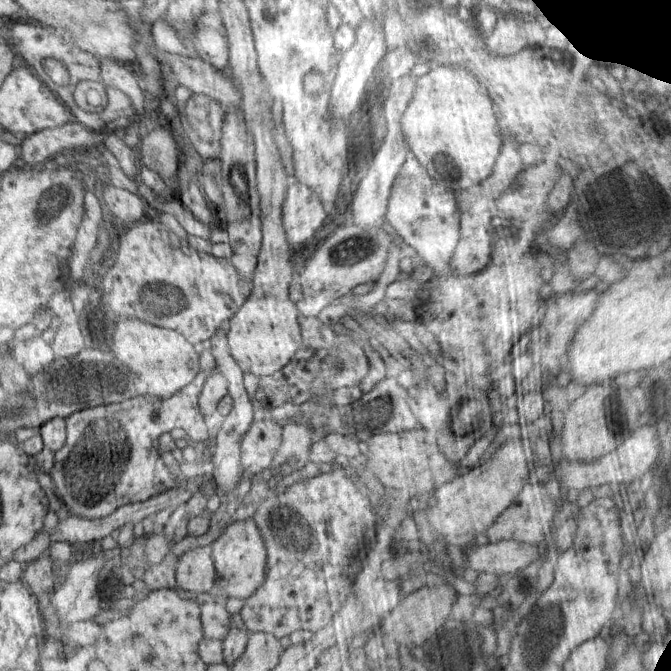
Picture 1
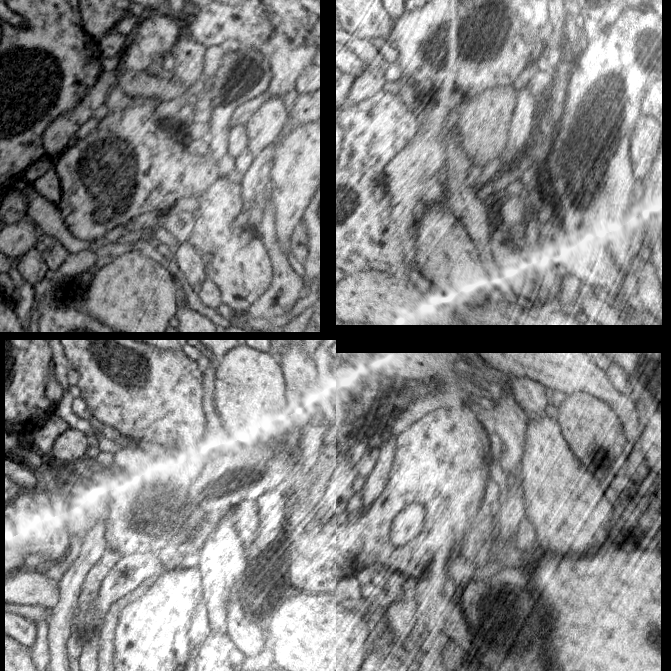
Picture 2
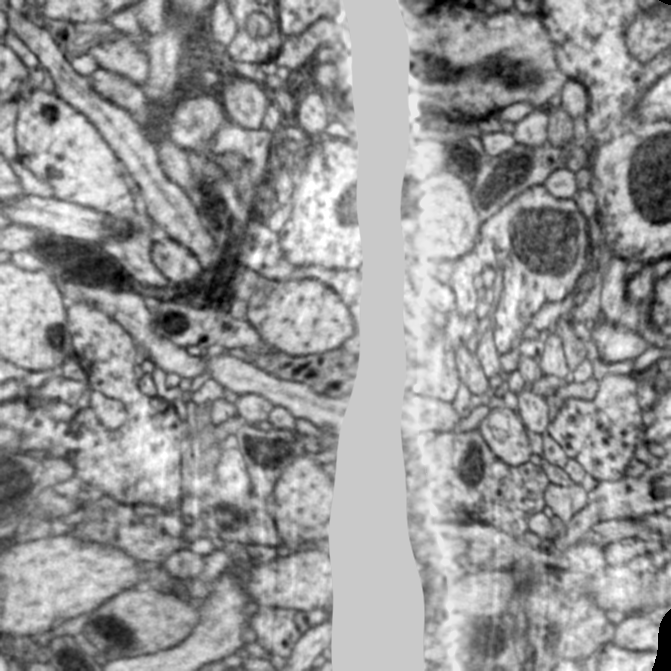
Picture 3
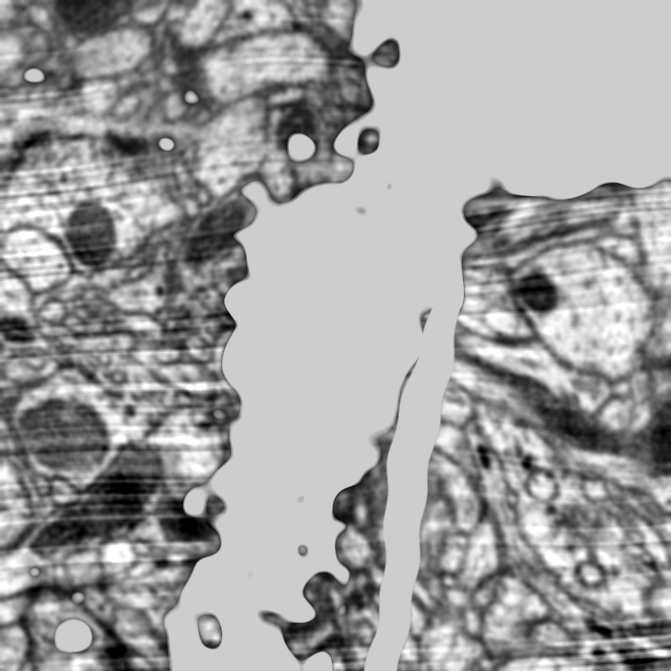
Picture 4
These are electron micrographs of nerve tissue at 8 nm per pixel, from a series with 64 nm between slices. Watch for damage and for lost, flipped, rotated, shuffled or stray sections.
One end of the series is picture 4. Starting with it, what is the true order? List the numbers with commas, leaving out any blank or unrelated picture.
4, 1, 3, 2

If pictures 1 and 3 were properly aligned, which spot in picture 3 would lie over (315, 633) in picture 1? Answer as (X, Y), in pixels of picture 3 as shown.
(532, 529)

